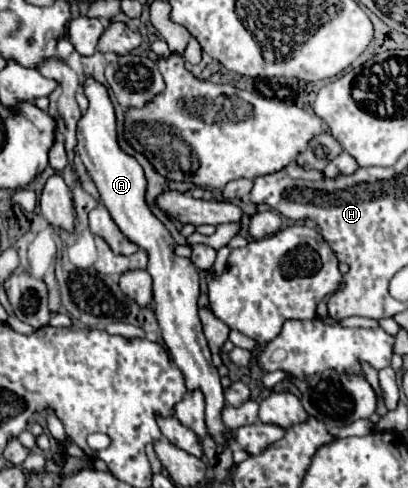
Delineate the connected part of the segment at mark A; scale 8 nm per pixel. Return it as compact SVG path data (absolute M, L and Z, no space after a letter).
M85 79L85 95L89 99L89 109L79 121L77 127L77 153L85 163L97 191L101 195L103 205L109 209L113 221L121 229L121 233L143 249L149 257L147 273L153 277L153 311L157 315L157 323L161 327L163 343L173 359L173 363L181 369L185 377L187 391L201 391L205 397L205 421L209 435L219 445L227 445L233 439L233 433L221 421L221 413L227 405L223 397L221 377L211 363L211 351L201 331L201 321L197 315L197 297L199 297L199 269L191 263L191 259L175 255L175 239L167 231L167 227L153 215L145 201L147 181L141 165L135 157L127 155L117 141L117 123L113 103L107 95L107 89L95 79Z

